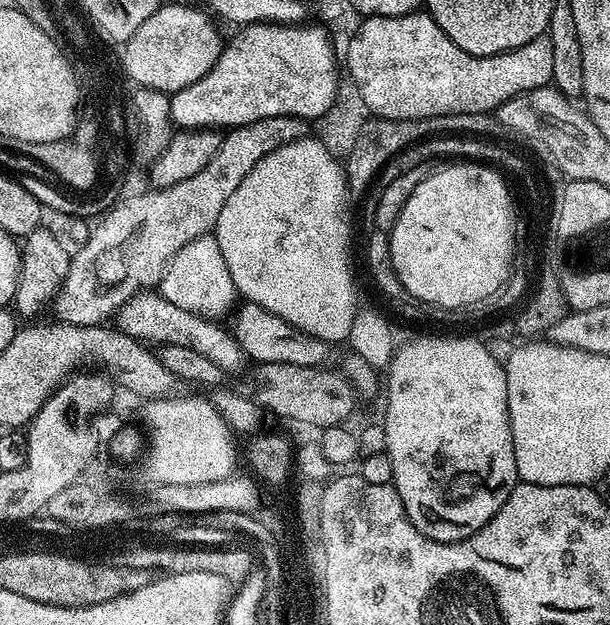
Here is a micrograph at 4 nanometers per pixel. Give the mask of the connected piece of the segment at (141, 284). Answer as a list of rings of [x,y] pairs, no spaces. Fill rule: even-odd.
[[[268,116],[266,119],[255,120],[254,123],[233,126],[223,134],[220,150],[210,163],[190,179],[183,179],[173,186],[164,188],[152,187],[147,193],[124,197],[120,202],[117,200],[100,217],[105,216],[93,227],[92,234],[84,241],[84,246],[77,253],[75,250],[71,254],[66,279],[60,284],[60,290],[54,296],[55,320],[66,325],[103,325],[136,293],[159,286],[161,279],[164,278],[164,272],[168,270],[168,265],[172,261],[172,256],[182,247],[186,247],[186,243],[190,243],[195,237],[203,237],[215,230],[218,215],[222,215],[226,199],[234,195],[234,191],[250,170],[270,151],[285,145],[286,142],[296,140],[298,136],[296,125],[298,121],[295,117]]]

